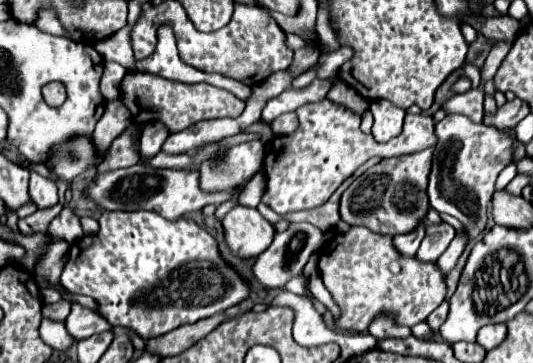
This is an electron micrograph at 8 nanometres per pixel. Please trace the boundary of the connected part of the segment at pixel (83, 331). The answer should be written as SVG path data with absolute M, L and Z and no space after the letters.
M78 302L72 304L72 312L66 318L66 328L68 328L70 336L74 336L76 340L112 330L112 326L108 324L108 320L104 320L104 316L100 316L98 312L90 310L90 308L84 308Z

